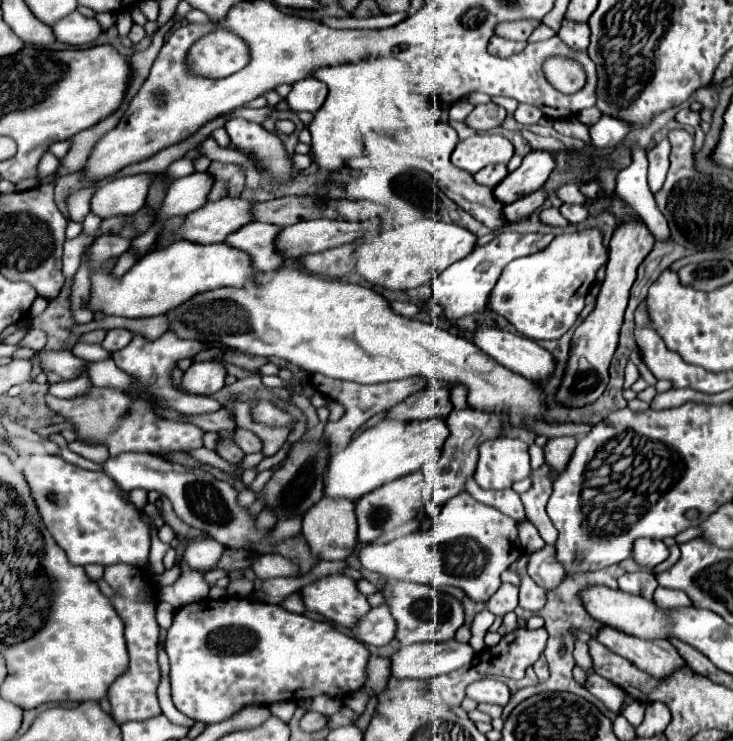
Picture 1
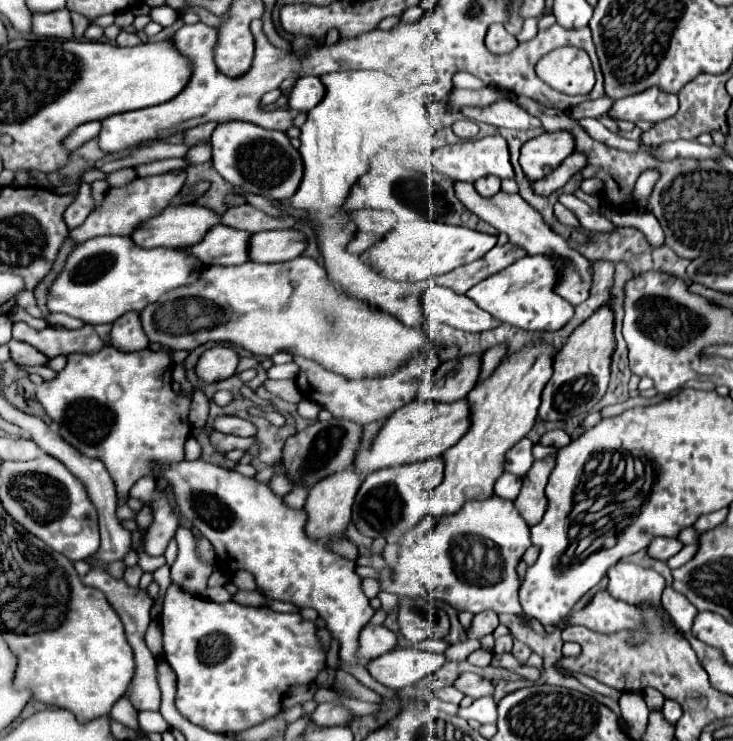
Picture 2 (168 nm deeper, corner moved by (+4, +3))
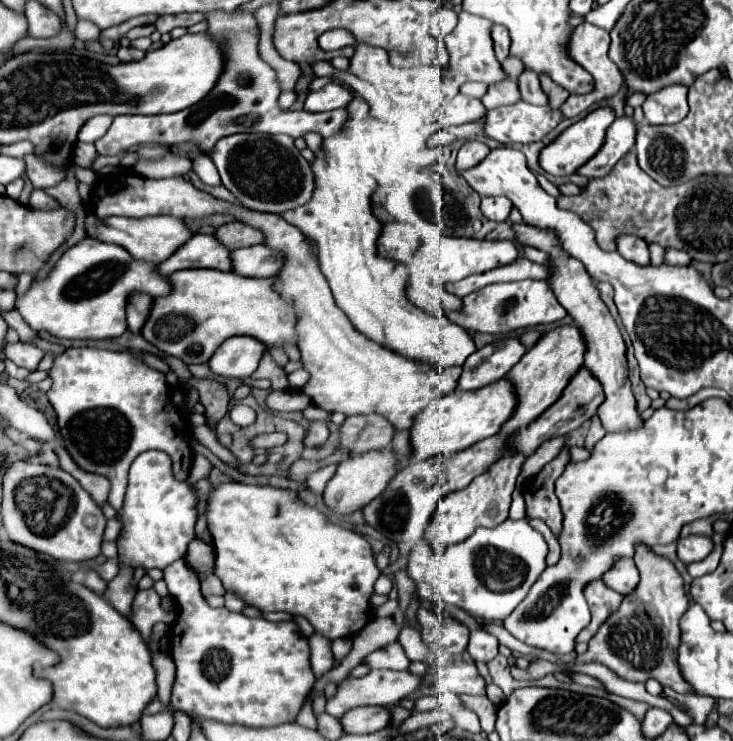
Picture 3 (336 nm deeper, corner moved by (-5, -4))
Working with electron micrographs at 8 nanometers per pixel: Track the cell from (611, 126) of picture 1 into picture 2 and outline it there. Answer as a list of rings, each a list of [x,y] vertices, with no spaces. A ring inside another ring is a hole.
[[[648,88],[644,94],[626,96],[614,102],[612,110],[608,112],[610,118],[620,120],[646,120],[646,122],[660,122],[668,116],[674,116],[678,112],[678,96],[660,92],[660,88]]]

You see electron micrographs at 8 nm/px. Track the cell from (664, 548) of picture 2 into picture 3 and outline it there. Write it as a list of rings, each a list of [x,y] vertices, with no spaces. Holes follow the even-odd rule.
[[[691,535],[687,539],[679,539],[677,541],[677,557],[689,565],[695,561],[705,559],[713,549],[713,541],[709,537],[699,537],[699,535]]]

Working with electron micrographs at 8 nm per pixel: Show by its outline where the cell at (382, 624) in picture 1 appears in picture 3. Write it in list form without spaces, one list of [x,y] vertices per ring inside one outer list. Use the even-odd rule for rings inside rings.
[[[399,641],[395,643],[389,643],[373,653],[369,653],[365,657],[365,665],[369,669],[397,669],[397,671],[403,671],[409,667],[409,659],[405,655],[405,649],[401,647]]]

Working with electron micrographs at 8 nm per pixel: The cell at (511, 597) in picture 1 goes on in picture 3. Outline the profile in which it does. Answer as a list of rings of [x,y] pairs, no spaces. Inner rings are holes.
[[[453,609],[453,611],[455,611],[453,615],[455,615],[463,625],[467,625],[469,631],[471,631],[471,635],[469,635],[469,645],[467,645],[469,655],[471,655],[475,661],[483,661],[483,663],[491,661],[491,659],[497,655],[499,639],[497,639],[495,635],[487,633],[487,631],[483,629],[483,625],[481,625],[479,621],[475,621],[473,617],[465,615],[465,613],[459,611],[459,609]]]

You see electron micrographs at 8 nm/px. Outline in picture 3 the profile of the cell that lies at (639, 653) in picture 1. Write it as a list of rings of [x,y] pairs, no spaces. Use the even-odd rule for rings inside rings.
[[[603,581],[589,583],[589,587],[585,587],[585,597],[591,607],[591,623],[577,635],[577,643],[587,643],[623,601],[623,595],[617,595],[617,591],[609,589]]]

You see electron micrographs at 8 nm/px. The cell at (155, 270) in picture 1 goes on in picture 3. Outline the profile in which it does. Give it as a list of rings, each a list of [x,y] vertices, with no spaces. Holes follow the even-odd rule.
[[[83,239],[63,253],[45,281],[33,281],[31,289],[15,303],[35,331],[49,331],[65,339],[111,339],[127,329],[125,309],[133,293],[147,293],[153,299],[171,293],[169,277],[157,271],[155,263],[139,261],[115,243]]]

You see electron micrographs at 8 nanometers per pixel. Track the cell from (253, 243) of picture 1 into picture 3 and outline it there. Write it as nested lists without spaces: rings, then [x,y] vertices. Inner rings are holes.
[[[197,233],[185,243],[185,247],[181,247],[165,263],[161,263],[159,271],[171,275],[175,271],[195,269],[195,267],[231,271],[233,269],[231,251],[215,235]]]

